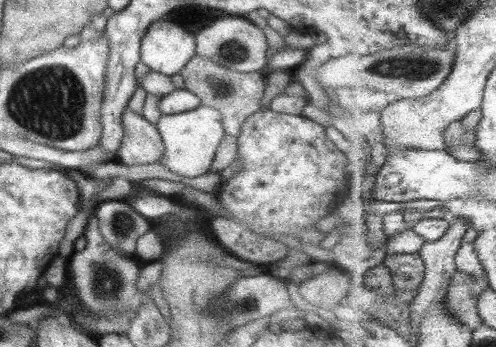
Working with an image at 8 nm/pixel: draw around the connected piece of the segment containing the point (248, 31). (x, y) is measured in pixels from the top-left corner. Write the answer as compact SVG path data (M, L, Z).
M224 16L195 34L195 54L210 59L212 64L242 73L262 72L266 66L266 38L262 29L244 16Z

